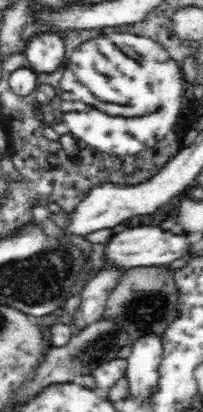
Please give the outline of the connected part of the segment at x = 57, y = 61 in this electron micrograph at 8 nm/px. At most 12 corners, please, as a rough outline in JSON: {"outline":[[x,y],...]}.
{"outline":[[59,32],[38,34],[23,53],[31,69],[52,73],[64,64]]}

